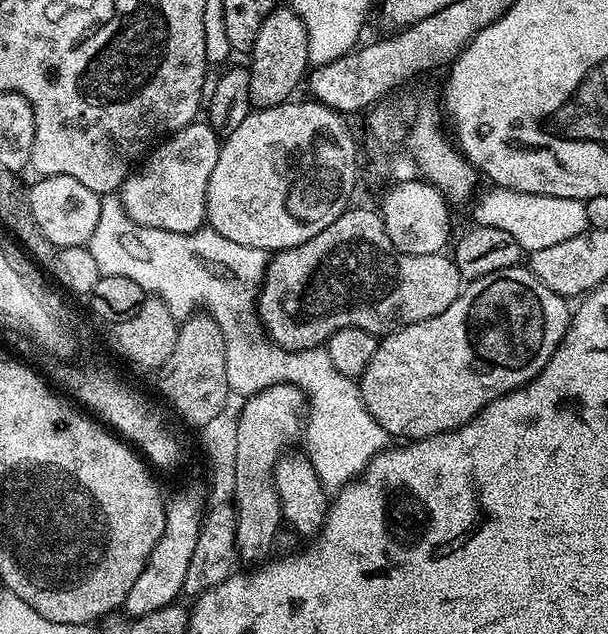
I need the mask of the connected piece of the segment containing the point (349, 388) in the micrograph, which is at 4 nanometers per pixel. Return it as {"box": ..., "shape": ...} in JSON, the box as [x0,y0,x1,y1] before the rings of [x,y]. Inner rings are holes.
{"box":[87,197,390,493],"shape":[[[108,197],[101,198],[100,200],[100,221],[98,223],[98,229],[95,230],[94,237],[88,242],[87,248],[94,255],[94,259],[98,263],[98,269],[101,275],[117,275],[118,277],[130,277],[130,281],[138,281],[138,285],[142,285],[142,289],[152,297],[162,299],[167,307],[170,309],[170,313],[177,321],[184,321],[189,316],[197,314],[203,309],[207,314],[211,315],[215,321],[217,321],[224,331],[226,349],[228,350],[228,360],[226,361],[226,376],[229,377],[229,385],[231,390],[237,391],[240,394],[246,396],[257,395],[264,389],[270,389],[274,385],[282,385],[283,383],[289,383],[295,387],[303,389],[304,394],[308,401],[308,411],[310,414],[306,419],[306,443],[308,439],[309,451],[306,451],[307,458],[311,459],[314,469],[318,473],[318,477],[322,481],[324,490],[329,493],[339,493],[357,478],[362,472],[368,468],[368,462],[372,460],[375,455],[380,454],[389,446],[390,437],[386,433],[386,429],[382,429],[382,425],[378,423],[370,415],[370,409],[366,409],[366,405],[362,401],[362,393],[358,386],[357,380],[348,379],[342,373],[338,373],[338,369],[334,369],[334,361],[330,361],[327,350],[320,347],[312,347],[308,351],[287,351],[285,347],[279,347],[277,343],[272,342],[268,338],[267,334],[262,333],[262,324],[260,322],[260,316],[258,314],[258,300],[260,298],[260,286],[264,283],[264,274],[268,271],[268,262],[270,260],[269,252],[262,249],[254,249],[250,245],[238,245],[238,241],[230,241],[230,237],[222,237],[214,230],[208,229],[203,234],[197,233],[194,235],[187,235],[186,233],[170,233],[166,229],[158,229],[157,227],[143,227],[140,223],[132,223],[130,229],[132,229],[132,259],[124,259],[128,255],[128,251],[124,247],[112,247],[112,202],[113,200]],[[204,243],[204,259],[196,259],[196,254],[200,251],[200,246]]]}

